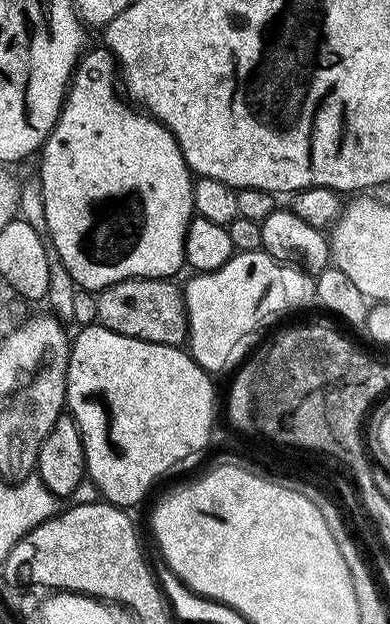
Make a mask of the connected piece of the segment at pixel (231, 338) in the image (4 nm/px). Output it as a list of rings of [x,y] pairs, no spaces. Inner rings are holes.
[[[264,250],[255,252],[237,252],[230,255],[229,260],[219,270],[202,272],[194,275],[193,300],[188,301],[189,309],[189,340],[191,355],[197,365],[210,374],[229,372],[249,352],[249,347],[261,336],[264,328],[280,322],[284,316],[305,308],[317,300],[317,281],[310,273],[288,262],[282,262],[270,256]]]

